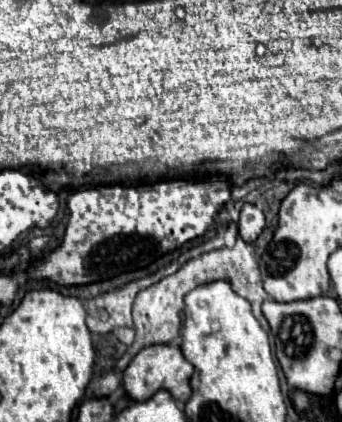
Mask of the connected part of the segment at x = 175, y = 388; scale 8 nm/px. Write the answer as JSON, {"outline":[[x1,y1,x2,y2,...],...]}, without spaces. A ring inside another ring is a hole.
{"outline":[[146,346,142,348,130,366,124,370,124,388,132,400,146,400,160,388,168,390,180,404,184,404,190,394,190,378,194,374,194,366,182,356,180,346]]}

